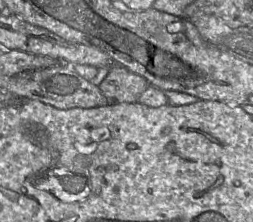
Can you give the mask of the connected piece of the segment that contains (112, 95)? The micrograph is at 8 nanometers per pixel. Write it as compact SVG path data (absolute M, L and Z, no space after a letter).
M113 65L104 80L98 85L110 103L138 102L140 95L150 85L141 75L122 65Z

